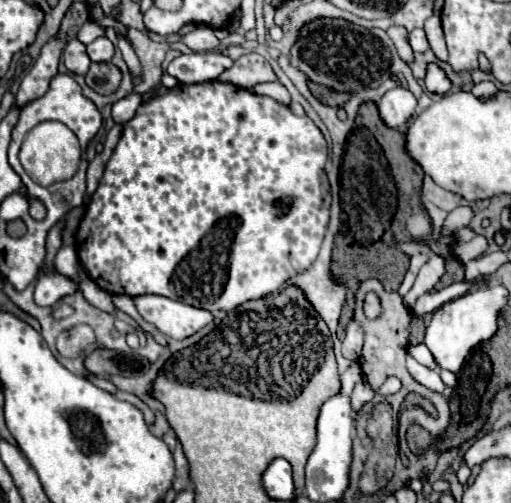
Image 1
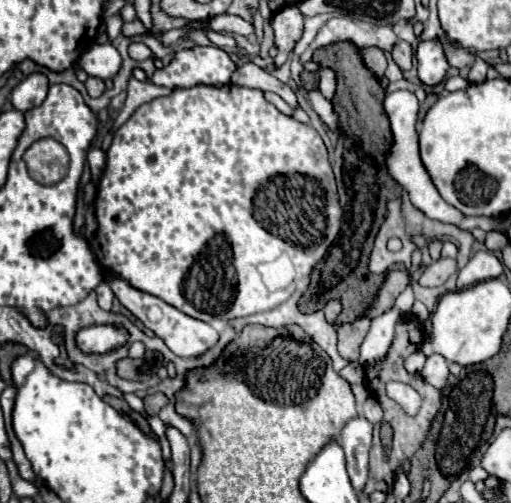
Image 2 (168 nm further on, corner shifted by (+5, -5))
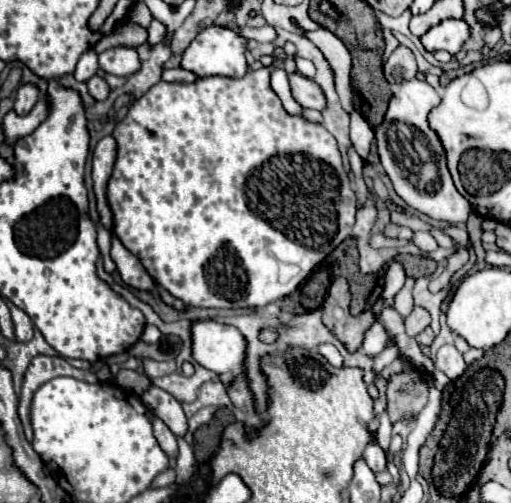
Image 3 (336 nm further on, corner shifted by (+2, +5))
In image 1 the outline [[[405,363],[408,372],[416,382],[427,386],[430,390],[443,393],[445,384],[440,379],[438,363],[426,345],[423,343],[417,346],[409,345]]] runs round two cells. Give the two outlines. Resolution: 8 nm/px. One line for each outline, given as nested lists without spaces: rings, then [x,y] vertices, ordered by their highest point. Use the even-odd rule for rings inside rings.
[[[420,343],[417,346],[409,345],[407,353],[410,353],[410,355],[413,356],[413,358],[416,359],[420,365],[424,365],[430,370],[439,369],[438,363],[434,359],[434,355],[423,343]]]
[[[407,353],[405,363],[408,372],[410,372],[416,382],[419,382],[419,384],[422,384],[423,386],[427,386],[430,390],[443,393],[445,384],[440,379],[441,377],[438,370],[430,370],[426,368],[426,366],[420,365],[410,353]]]

